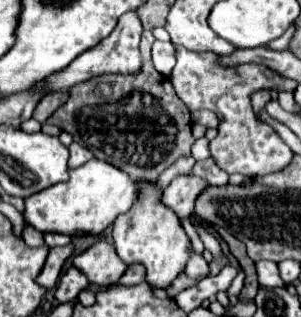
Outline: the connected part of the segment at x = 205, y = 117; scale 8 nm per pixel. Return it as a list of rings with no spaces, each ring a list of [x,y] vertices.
[[[194,111],[192,121],[200,123],[204,127],[216,127],[218,125],[218,119],[216,119],[216,115],[212,111]]]

